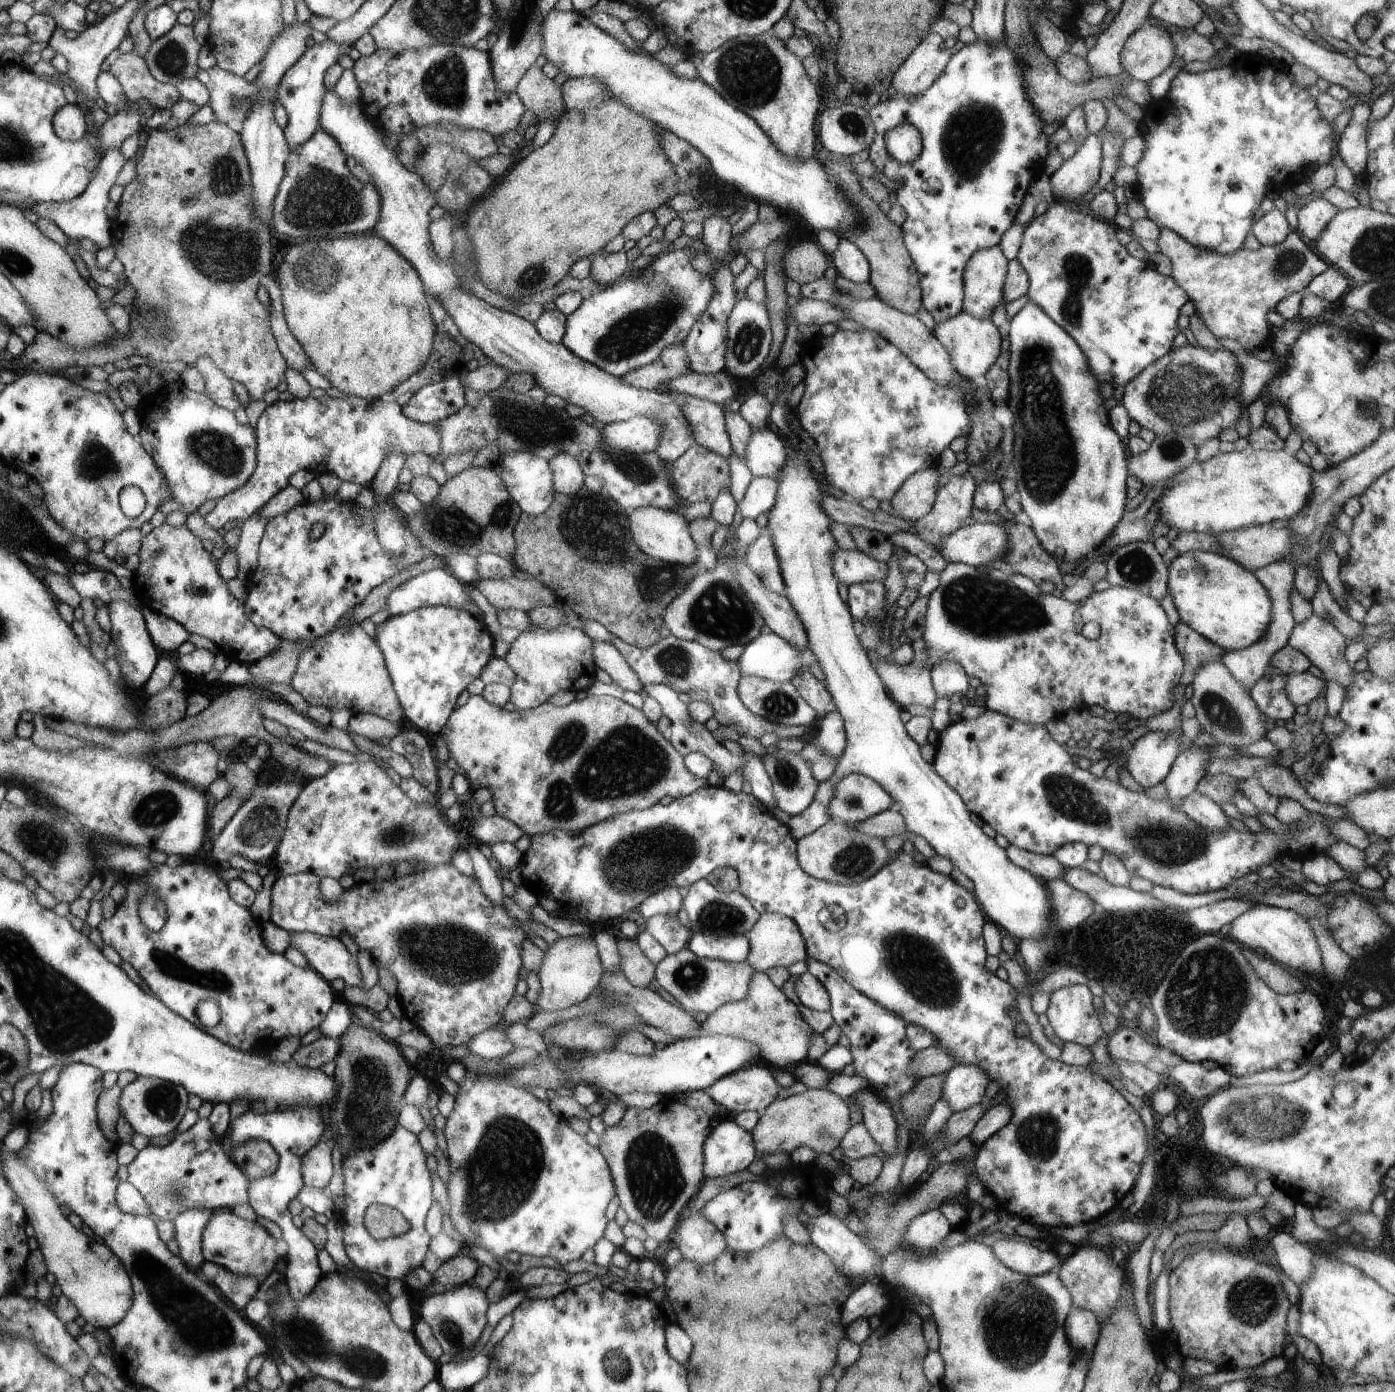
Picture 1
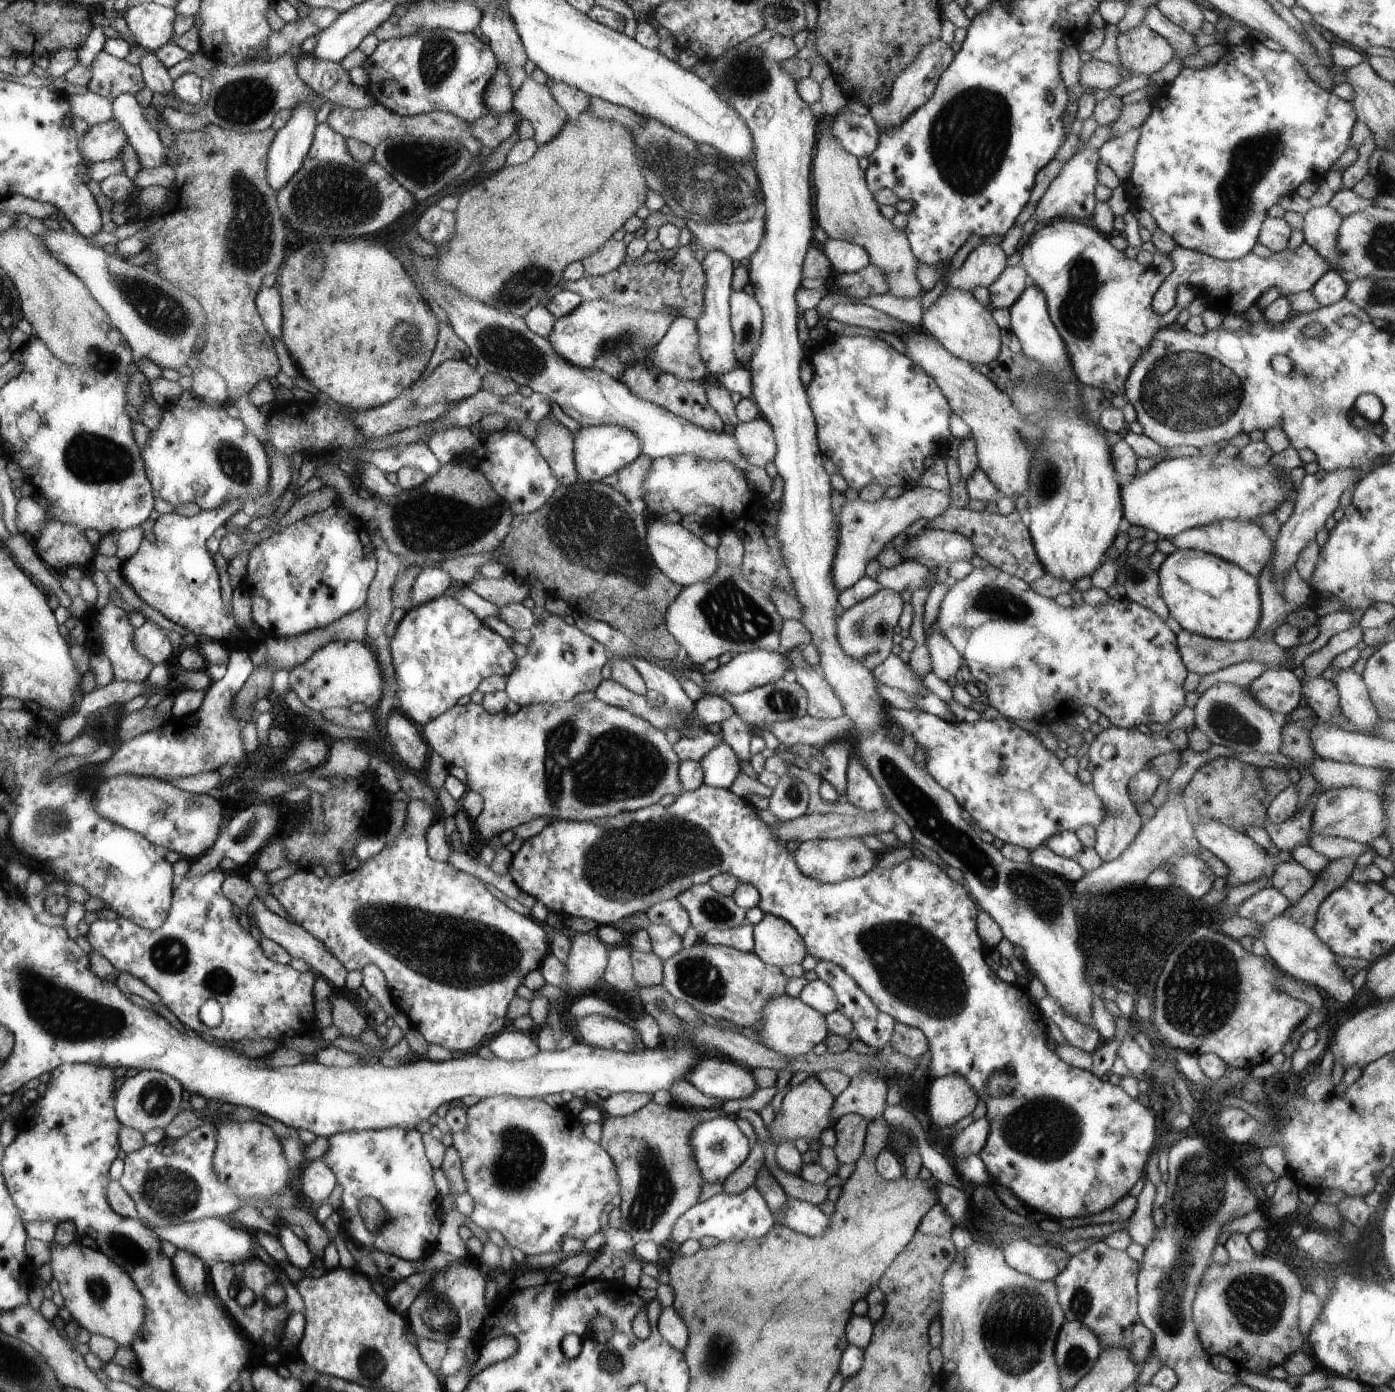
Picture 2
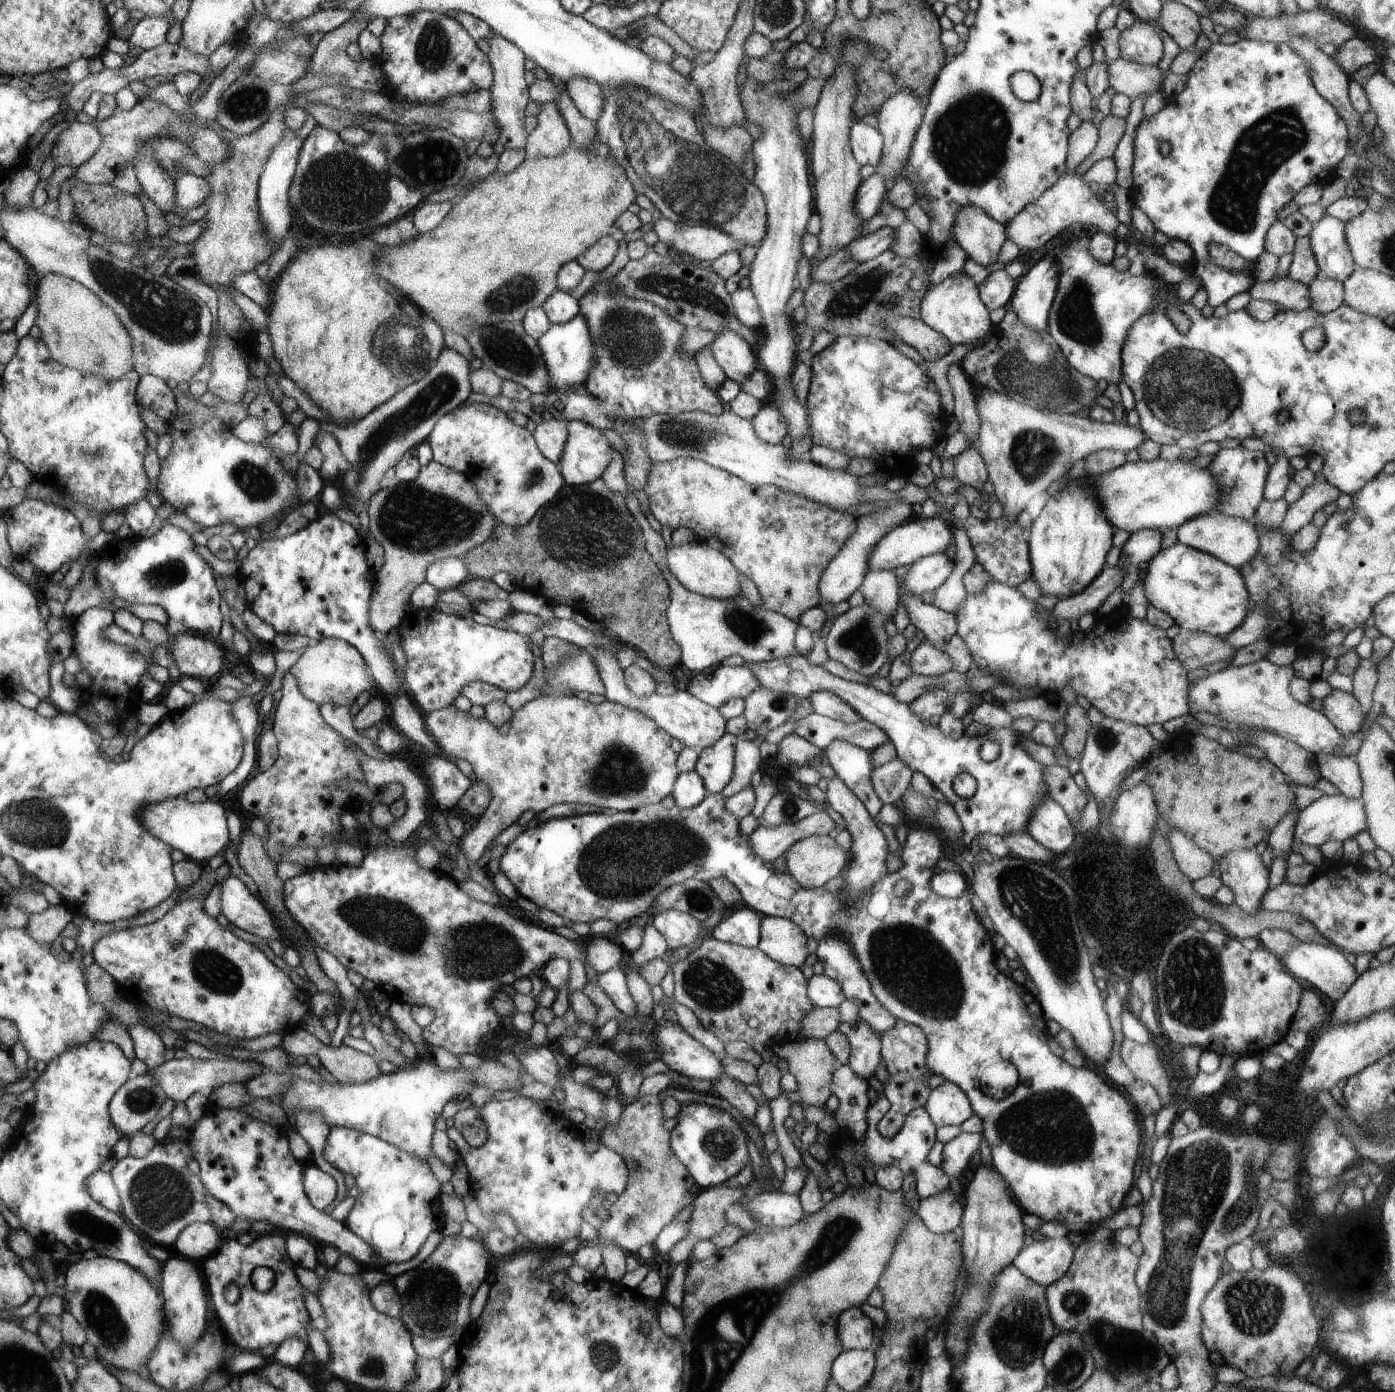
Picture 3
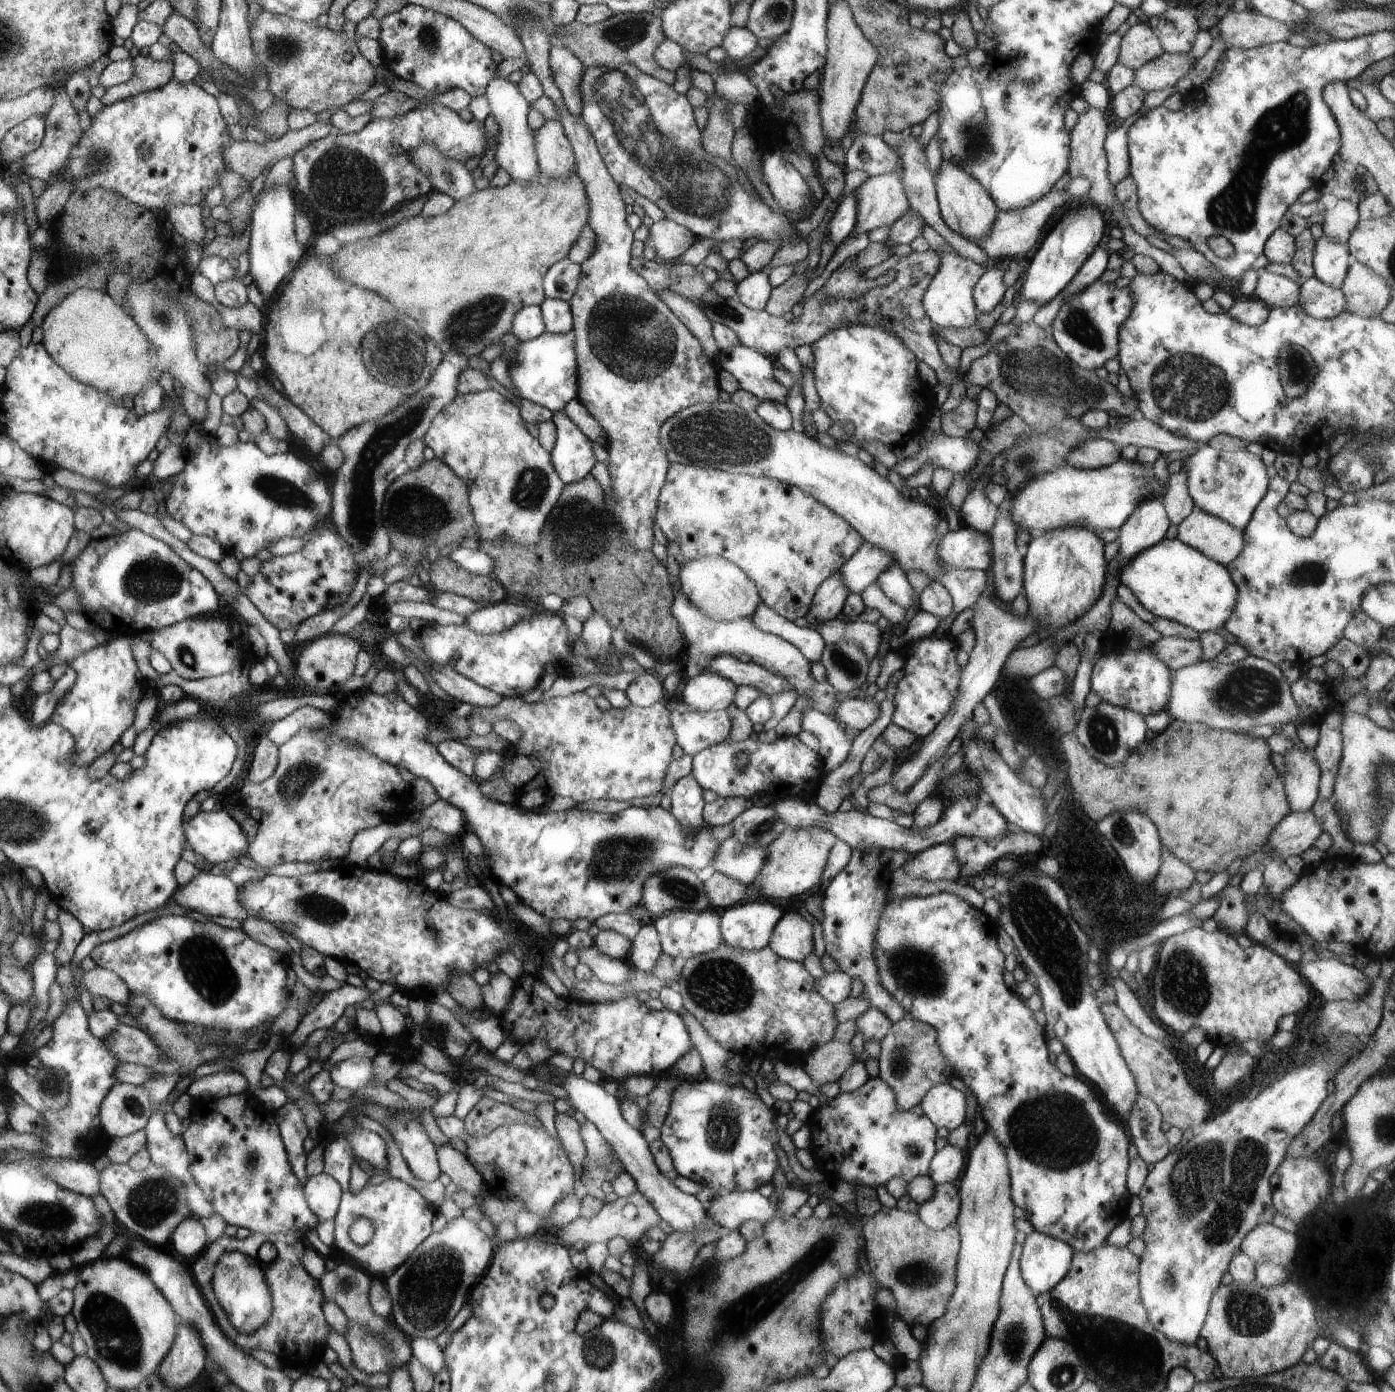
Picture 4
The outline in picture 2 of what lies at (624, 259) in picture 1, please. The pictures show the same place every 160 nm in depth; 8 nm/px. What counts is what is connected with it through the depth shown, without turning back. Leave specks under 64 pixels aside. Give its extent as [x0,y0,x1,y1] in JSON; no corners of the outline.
[581,237,628,275]

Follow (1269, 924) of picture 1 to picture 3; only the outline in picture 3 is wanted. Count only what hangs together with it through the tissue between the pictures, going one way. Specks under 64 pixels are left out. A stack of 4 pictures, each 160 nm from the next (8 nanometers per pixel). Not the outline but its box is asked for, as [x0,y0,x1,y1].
[1280,941,1359,1002]

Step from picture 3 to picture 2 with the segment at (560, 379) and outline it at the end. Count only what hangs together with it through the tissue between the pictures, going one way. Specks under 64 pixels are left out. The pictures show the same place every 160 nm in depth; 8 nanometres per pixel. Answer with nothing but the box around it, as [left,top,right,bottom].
[548,299,676,379]

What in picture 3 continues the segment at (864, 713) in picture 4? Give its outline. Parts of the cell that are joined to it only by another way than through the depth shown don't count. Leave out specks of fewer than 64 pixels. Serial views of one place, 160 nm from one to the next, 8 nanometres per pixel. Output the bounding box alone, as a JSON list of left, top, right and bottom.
[809,691,862,724]

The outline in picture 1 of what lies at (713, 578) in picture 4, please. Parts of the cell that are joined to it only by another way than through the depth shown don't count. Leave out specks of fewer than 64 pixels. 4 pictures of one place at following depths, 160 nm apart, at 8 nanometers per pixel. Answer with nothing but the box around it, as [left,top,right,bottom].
[628,507,699,567]

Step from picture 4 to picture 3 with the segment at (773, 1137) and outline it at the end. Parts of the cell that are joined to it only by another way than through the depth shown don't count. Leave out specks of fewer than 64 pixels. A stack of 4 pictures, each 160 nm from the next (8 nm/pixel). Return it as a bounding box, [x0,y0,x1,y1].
[670,1102,748,1189]

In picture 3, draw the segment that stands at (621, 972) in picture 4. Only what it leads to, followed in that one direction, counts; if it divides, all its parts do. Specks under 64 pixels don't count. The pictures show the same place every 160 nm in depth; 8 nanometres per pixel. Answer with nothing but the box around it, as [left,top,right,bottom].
[283,839,587,1057]

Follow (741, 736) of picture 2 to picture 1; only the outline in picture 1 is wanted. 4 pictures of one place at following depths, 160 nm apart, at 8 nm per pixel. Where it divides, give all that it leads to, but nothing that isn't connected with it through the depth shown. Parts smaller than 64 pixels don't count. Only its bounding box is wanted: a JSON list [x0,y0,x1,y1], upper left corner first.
[581,619,810,739]

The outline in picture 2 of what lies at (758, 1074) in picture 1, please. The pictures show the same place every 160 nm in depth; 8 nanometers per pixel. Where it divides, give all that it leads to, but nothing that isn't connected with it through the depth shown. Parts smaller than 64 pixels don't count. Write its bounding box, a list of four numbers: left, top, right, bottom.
[685,1056,757,1100]

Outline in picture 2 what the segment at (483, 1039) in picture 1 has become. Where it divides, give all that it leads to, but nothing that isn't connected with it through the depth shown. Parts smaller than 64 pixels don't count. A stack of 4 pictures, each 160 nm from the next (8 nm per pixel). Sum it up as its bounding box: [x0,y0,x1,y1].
[487,1032,541,1061]

